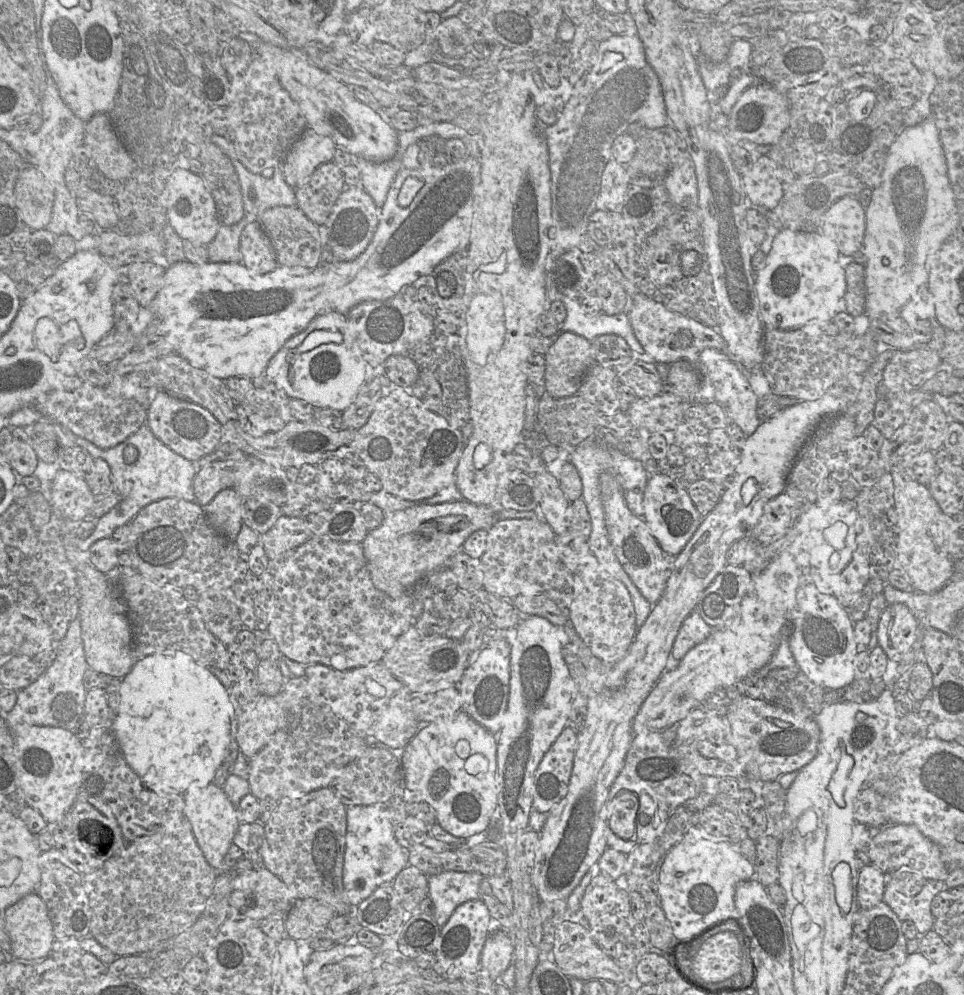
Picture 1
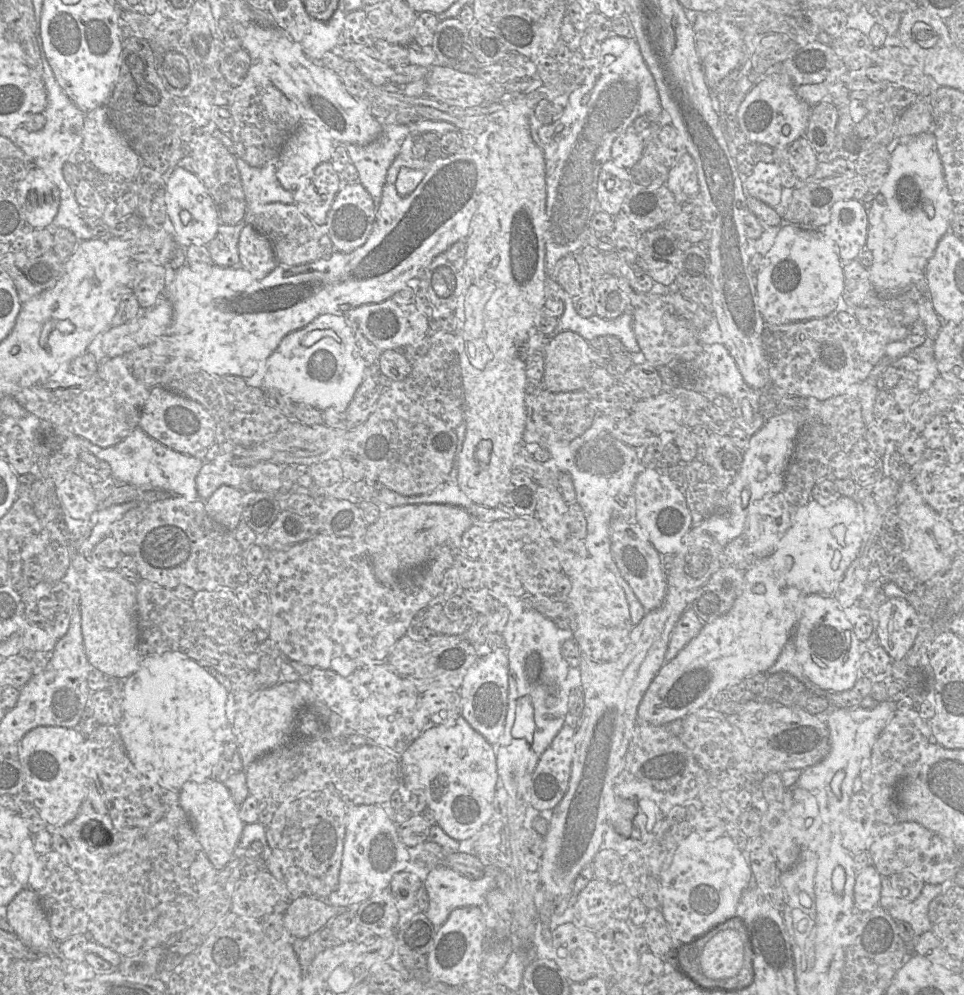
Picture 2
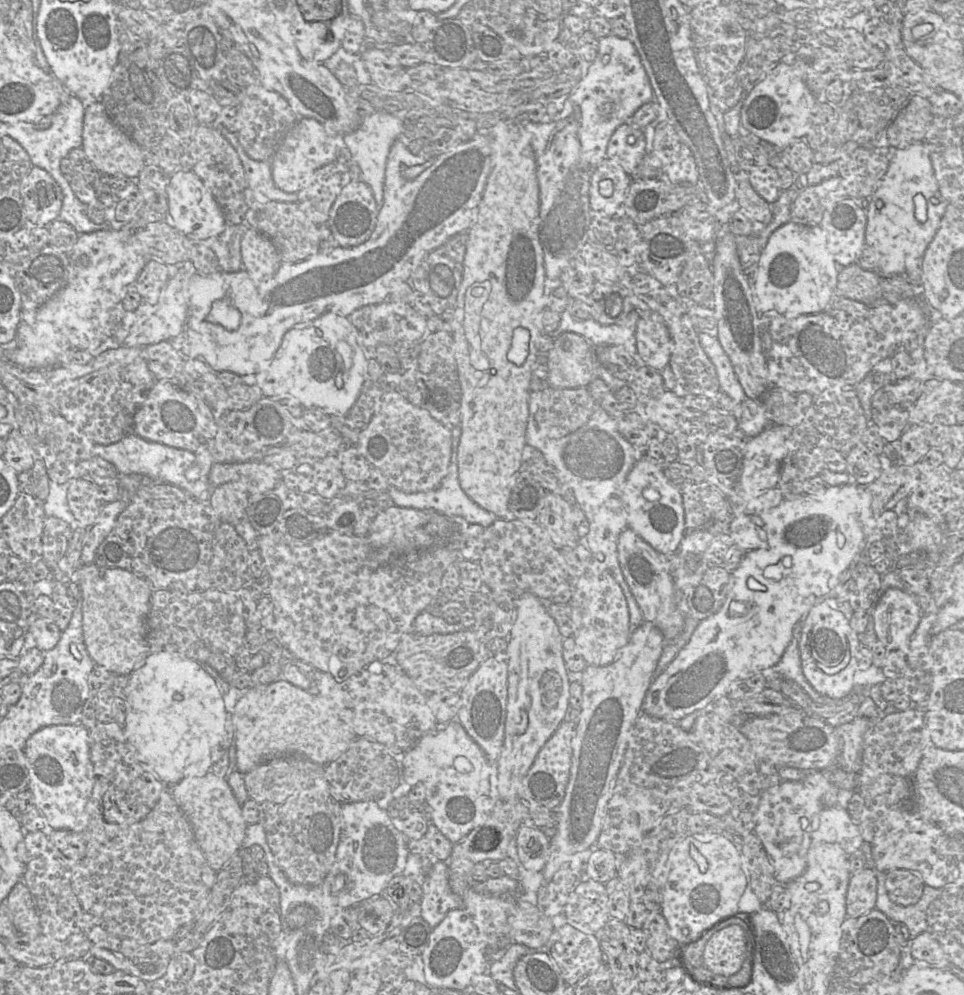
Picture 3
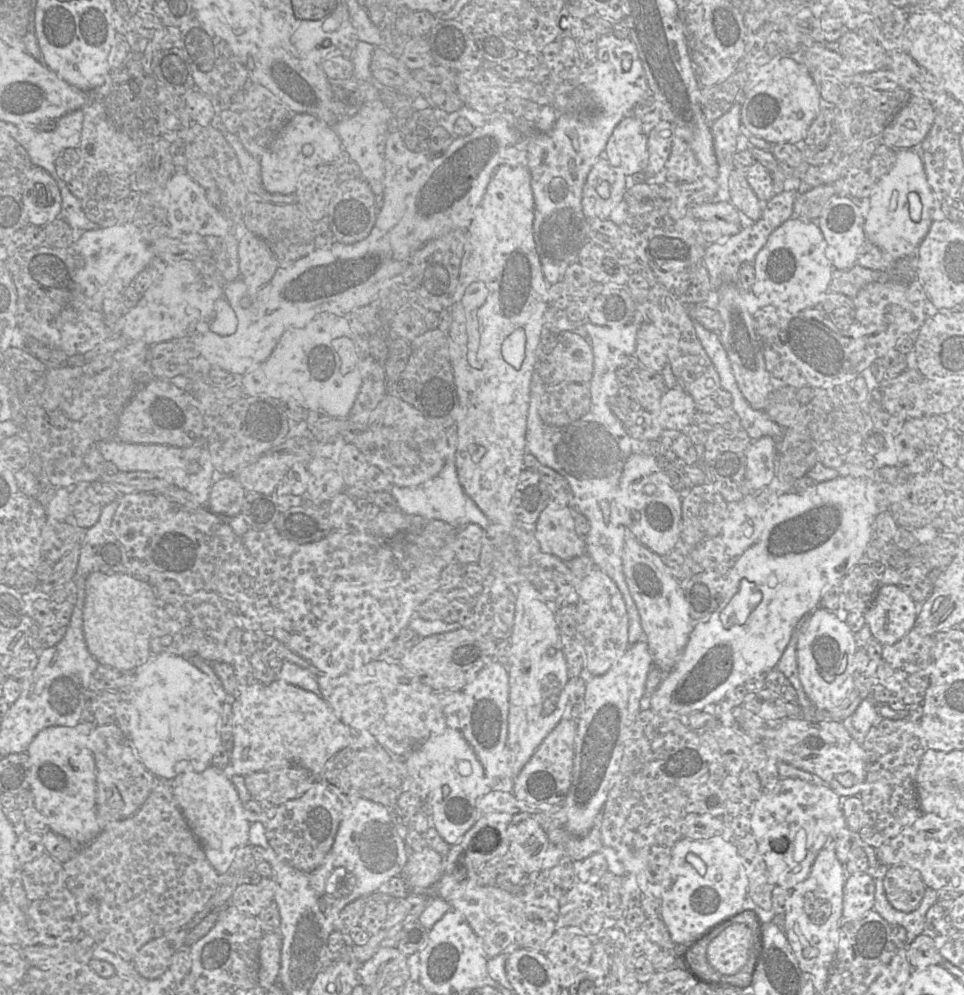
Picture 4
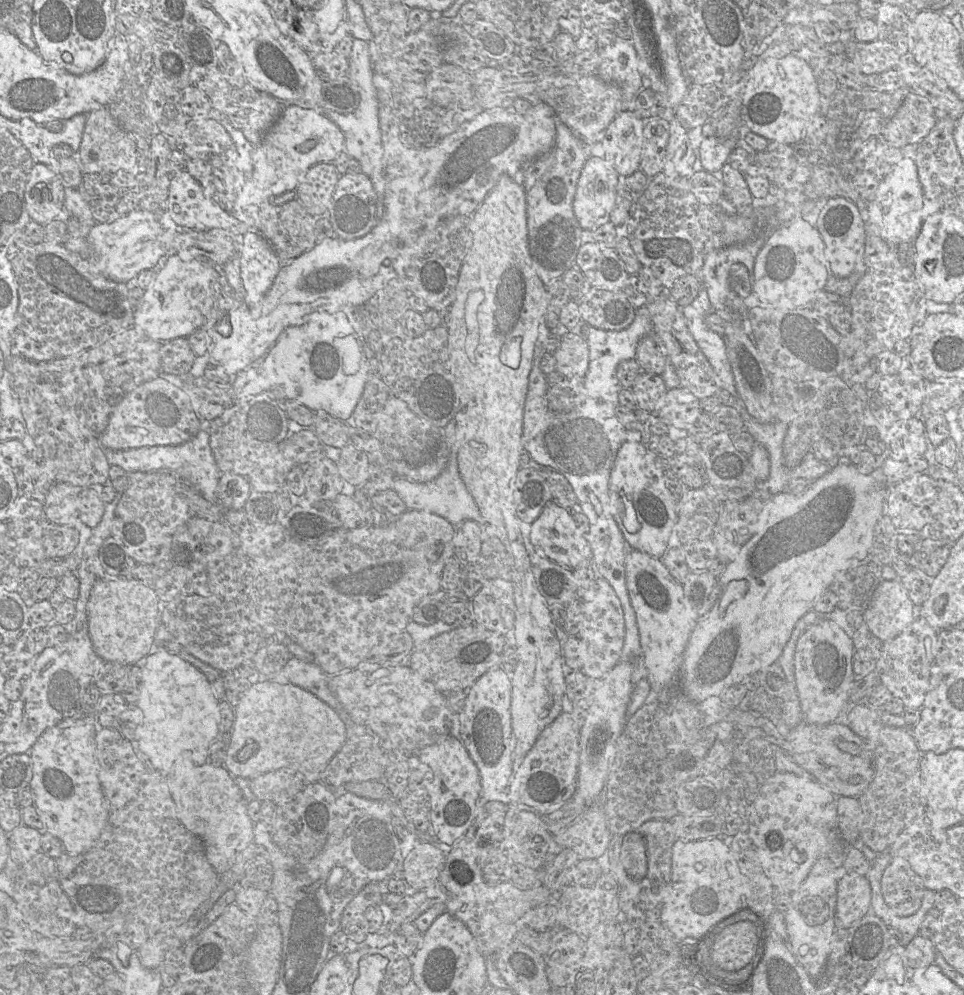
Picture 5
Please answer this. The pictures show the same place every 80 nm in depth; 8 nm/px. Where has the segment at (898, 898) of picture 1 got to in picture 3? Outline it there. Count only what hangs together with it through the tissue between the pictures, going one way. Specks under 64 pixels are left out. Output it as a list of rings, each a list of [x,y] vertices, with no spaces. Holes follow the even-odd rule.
[[[876,872],[878,895],[876,909],[885,914],[892,922],[901,922],[909,930],[910,940],[914,940],[922,932],[928,931],[927,910],[931,902],[938,899],[941,890],[925,886],[920,900],[911,906],[900,906],[892,902],[888,896],[885,882],[886,872]]]

